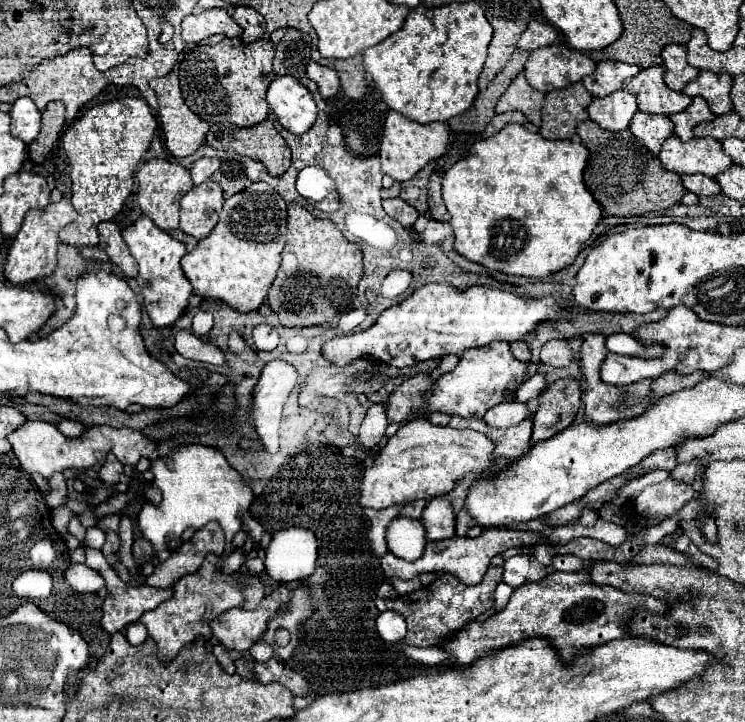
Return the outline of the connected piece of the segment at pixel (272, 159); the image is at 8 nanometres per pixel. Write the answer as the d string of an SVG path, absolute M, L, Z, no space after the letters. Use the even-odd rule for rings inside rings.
M264 120L264 122L260 122L256 126L250 126L250 128L238 128L238 126L228 124L228 122L216 124L206 134L206 144L216 148L216 150L236 152L236 154L254 158L254 160L262 162L272 176L282 176L290 168L290 148L288 148L286 140L280 136L280 132L274 128L272 120Z

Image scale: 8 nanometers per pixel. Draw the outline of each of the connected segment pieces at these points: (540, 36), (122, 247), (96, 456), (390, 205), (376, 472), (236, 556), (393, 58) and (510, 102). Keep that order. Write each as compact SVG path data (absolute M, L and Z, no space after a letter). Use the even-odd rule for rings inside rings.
M530 20L526 32L518 40L518 48L526 50L526 52L532 52L536 48L554 44L554 40L556 40L556 28L554 26L538 22L538 20Z
M102 222L102 224L98 224L98 234L100 234L98 246L110 256L110 260L116 266L120 266L126 276L136 278L138 276L138 264L132 258L128 246L120 234L120 228L114 222Z
M28 420L26 424L22 424L20 428L16 428L8 440L14 448L14 454L22 466L24 472L28 474L42 474L44 478L50 478L54 472L64 472L68 468L88 468L94 464L104 464L106 454L112 452L122 464L136 464L142 456L154 460L158 458L158 448L156 442L152 438L148 438L146 434L138 432L138 430L130 430L130 428L110 428L110 426L94 426L88 428L88 432L78 440L70 440L66 438L54 424L48 422L40 422L40 420Z
M390 198L390 200L382 200L382 208L386 210L388 216L392 216L394 220L398 220L404 228L410 228L416 220L418 220L418 212L416 208L412 208L410 204L406 204L400 198Z
M416 418L402 424L400 430L386 442L378 458L364 470L360 484L360 506L384 510L402 502L428 500L452 492L456 484L472 474L484 478L496 472L492 458L494 444L488 436L476 430L454 430L450 426L434 426L426 418Z
M243 547L236 548L224 560L222 571L225 574L232 574L239 570L245 563L246 558L243 555Z
M454 2L436 8L416 6L410 10L404 26L398 32L390 34L386 40L364 52L364 70L376 82L378 90L382 92L382 100L388 104L388 108L420 124L436 120L446 122L448 118L458 116L472 106L478 94L476 80L486 60L490 40L492 40L492 26L486 20L478 2L462 2L462 4Z
M518 74L508 90L500 96L496 104L496 114L508 112L508 110L520 110L534 126L540 126L540 110L544 104L544 94L540 90L534 90L522 74Z

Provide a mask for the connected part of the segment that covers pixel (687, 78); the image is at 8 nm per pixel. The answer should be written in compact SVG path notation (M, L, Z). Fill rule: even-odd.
M680 44L666 46L662 50L662 60L664 60L664 68L666 68L666 72L664 72L666 86L672 90L682 90L700 72L686 62L686 46L680 46Z

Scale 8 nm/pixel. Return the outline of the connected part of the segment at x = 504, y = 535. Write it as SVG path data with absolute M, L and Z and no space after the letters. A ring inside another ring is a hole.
M484 528L480 536L476 538L466 538L466 536L454 536L454 538L448 538L448 540L438 540L438 542L428 542L426 546L426 552L422 558L418 558L416 562L406 562L406 560L398 560L396 556L392 556L390 552L380 560L382 564L382 570L384 574L390 578L390 576L398 576L398 578L404 578L404 580L410 580L410 578L416 578L418 574L422 572L450 572L454 574L456 578L460 578L464 584L468 586L474 586L474 584L480 584L482 576L486 574L488 566L490 566L490 560L508 550L508 548L516 548L516 546L534 546L538 542L548 542L544 536L540 536L538 532L534 530L502 530L502 528Z

